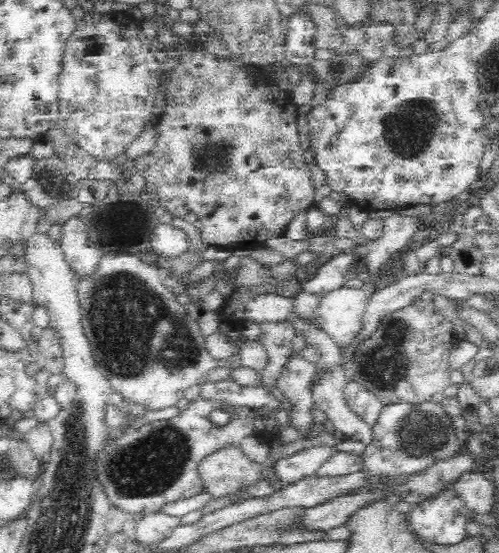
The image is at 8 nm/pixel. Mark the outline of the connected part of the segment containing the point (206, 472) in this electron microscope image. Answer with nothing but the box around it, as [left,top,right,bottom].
[198,447,265,499]

